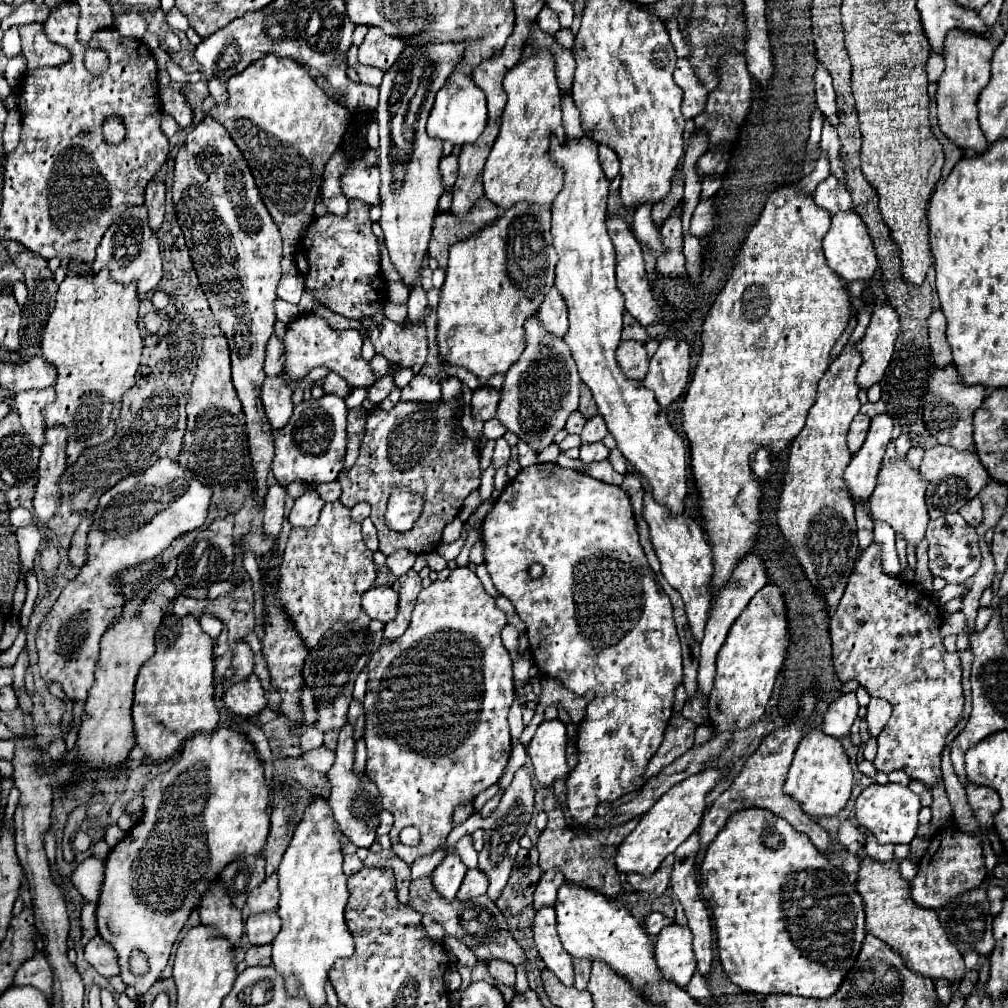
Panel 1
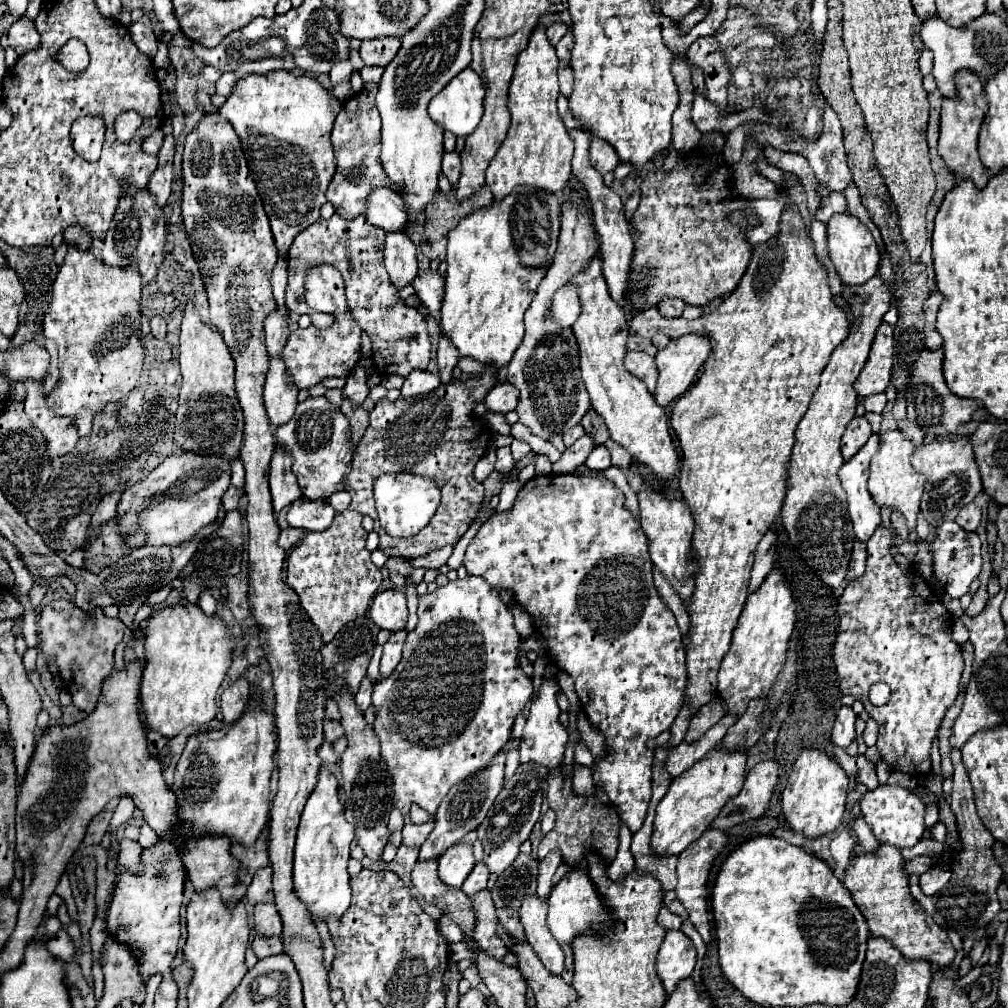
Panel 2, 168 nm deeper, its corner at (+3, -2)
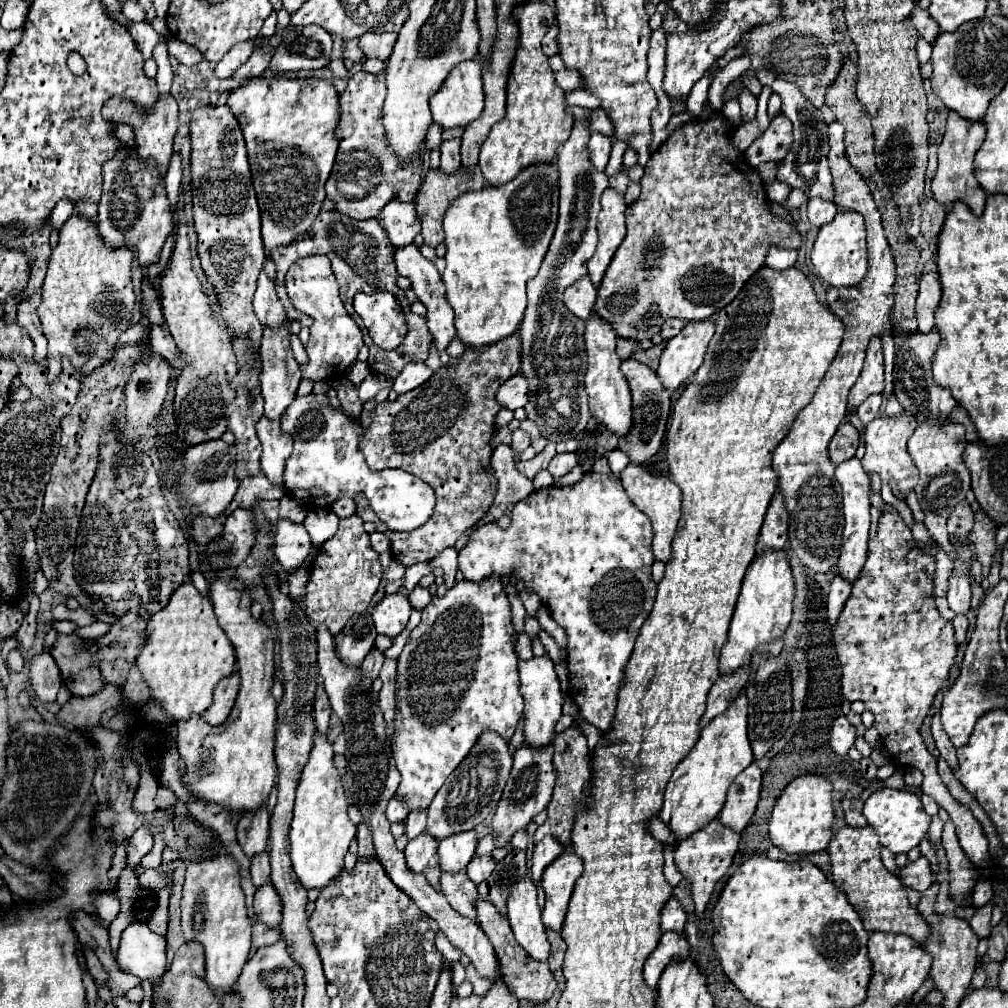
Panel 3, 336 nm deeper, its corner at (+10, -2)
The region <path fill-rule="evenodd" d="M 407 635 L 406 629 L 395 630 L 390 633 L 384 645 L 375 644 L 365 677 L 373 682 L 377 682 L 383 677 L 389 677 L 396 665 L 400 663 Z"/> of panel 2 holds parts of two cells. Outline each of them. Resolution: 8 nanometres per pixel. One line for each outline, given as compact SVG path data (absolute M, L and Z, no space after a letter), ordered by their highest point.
M406 629L391 632L387 642L383 645L382 659L380 660L380 673L382 677L389 677L396 665L400 663L403 645L408 632Z
M375 644L372 651L372 658L370 664L368 664L368 669L366 671L365 677L368 677L371 681L377 682L380 678L383 678L380 673L380 660L382 659L382 652L384 652L383 645Z

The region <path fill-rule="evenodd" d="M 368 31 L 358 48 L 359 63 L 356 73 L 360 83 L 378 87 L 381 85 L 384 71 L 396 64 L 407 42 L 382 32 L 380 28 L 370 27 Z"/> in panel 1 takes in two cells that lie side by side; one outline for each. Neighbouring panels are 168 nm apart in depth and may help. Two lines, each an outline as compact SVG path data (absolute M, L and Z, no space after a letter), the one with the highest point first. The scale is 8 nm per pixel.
M370 27L368 31L358 48L358 64L374 66L382 71L389 70L396 64L407 42L382 32L380 28Z
M358 64L356 71L360 83L366 84L369 87L378 87L381 85L384 71L380 70L380 68Z

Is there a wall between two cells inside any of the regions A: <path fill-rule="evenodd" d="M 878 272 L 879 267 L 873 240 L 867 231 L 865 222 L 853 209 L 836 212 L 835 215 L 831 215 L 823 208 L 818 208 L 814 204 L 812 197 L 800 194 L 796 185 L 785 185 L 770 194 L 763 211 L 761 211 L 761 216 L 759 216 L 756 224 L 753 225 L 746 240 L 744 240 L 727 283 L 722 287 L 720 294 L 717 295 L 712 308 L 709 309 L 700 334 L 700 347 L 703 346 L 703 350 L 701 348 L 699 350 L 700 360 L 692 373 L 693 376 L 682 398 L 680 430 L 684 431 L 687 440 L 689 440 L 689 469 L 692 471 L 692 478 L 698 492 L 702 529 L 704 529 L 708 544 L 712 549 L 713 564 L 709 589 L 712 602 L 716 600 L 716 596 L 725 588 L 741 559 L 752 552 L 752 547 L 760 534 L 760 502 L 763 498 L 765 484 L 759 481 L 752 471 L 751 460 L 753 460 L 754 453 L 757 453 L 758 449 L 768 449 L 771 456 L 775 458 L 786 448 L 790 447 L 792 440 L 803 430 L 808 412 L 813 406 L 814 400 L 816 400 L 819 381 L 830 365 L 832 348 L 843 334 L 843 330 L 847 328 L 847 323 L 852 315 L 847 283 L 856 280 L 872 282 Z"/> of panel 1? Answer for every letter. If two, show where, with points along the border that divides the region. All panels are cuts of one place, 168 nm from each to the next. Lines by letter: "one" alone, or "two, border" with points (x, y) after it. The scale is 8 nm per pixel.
A: two, border (832, 215), (828, 229), (822, 238), (821, 247), (827, 265), (846, 284)

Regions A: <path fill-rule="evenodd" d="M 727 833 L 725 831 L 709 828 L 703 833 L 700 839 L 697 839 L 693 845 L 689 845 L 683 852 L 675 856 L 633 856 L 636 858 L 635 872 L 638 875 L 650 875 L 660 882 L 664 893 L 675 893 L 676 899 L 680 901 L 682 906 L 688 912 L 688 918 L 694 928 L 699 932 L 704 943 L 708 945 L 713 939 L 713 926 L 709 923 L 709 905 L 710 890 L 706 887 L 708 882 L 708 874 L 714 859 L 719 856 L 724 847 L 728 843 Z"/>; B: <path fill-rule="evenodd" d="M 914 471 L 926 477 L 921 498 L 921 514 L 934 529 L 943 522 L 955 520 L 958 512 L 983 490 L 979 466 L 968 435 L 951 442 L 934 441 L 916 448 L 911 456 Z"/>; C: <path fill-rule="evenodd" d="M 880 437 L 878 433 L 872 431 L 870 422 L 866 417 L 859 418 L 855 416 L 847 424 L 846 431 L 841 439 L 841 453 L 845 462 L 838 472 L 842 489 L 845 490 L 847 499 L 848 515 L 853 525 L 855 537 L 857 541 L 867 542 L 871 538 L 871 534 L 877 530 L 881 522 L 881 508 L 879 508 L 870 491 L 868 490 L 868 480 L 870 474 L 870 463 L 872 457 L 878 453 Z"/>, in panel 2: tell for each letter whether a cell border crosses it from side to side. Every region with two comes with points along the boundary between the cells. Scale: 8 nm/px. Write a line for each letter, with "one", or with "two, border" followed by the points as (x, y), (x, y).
A: two, border (677, 857), (675, 865), (676, 882), (673, 891)
B: one
C: two, border (873, 432), (861, 448), (845, 461)

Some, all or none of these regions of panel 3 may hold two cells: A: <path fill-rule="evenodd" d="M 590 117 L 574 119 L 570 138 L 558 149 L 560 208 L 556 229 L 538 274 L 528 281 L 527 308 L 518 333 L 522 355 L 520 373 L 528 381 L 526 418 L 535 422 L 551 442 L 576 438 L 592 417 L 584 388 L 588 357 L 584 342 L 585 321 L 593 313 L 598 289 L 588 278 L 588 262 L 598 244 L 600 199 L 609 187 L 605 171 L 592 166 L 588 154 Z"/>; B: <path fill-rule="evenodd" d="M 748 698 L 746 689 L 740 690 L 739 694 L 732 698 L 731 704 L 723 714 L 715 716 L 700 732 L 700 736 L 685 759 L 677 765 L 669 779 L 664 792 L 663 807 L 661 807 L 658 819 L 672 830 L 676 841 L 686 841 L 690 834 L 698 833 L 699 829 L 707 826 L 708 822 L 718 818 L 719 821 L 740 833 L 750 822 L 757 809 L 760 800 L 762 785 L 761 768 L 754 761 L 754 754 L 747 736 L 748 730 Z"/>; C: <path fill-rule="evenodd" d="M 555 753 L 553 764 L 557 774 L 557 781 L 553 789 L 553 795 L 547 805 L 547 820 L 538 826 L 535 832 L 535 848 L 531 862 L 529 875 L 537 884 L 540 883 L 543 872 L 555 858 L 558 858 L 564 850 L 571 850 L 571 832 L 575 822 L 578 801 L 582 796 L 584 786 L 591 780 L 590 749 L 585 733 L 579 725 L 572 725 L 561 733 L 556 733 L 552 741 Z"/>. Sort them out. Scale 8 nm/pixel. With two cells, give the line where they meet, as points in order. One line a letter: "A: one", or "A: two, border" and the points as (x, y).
A: two, border (587, 275), (579, 277), (562, 294), (564, 305), (574, 315), (584, 321)
B: two, border (754, 761), (728, 786), (724, 803), (717, 814), (718, 817)
C: two, border (535, 843), (543, 836), (551, 835), (565, 849)

